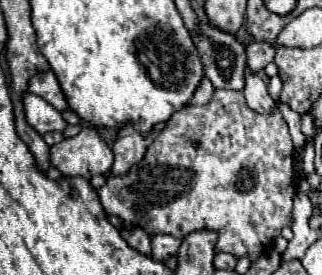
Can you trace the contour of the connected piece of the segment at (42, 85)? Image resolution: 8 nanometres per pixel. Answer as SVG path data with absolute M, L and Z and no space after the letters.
M49 69L49 71L43 71L43 73L35 73L31 79L29 79L29 87L27 87L29 93L33 95L39 95L43 97L45 101L49 101L55 109L63 111L67 109L67 101L65 101L65 95L57 83L57 77L55 73Z

